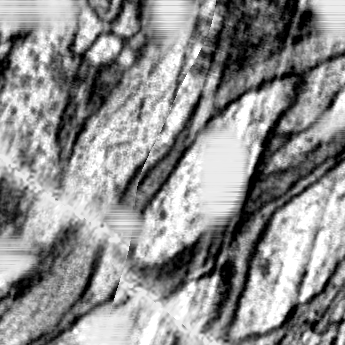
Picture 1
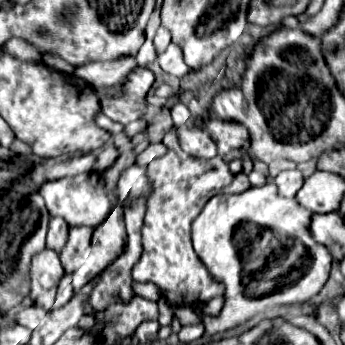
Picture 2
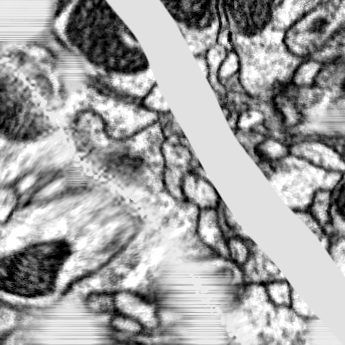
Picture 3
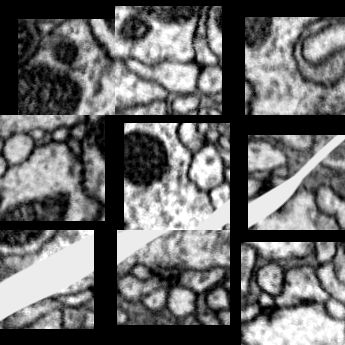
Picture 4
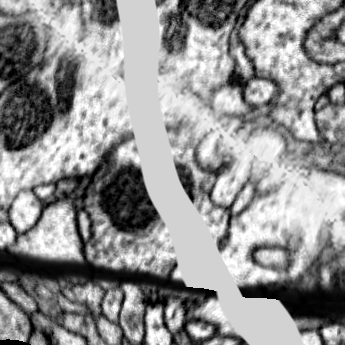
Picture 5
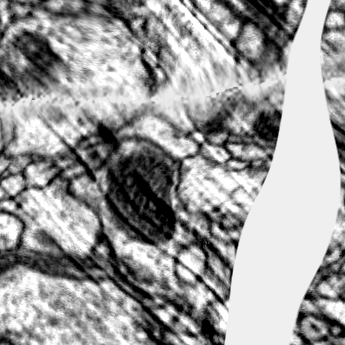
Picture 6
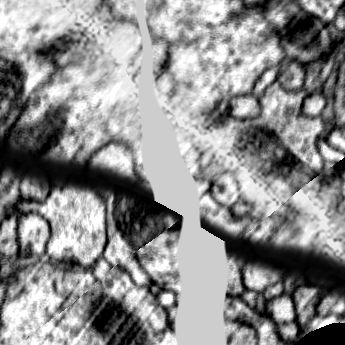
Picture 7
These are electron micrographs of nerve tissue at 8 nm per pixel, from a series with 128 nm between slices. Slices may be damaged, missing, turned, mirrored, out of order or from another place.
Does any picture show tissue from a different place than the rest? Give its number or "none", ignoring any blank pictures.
1

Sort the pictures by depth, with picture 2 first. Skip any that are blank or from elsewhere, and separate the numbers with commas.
2, 3, 4, 5, 6, 7

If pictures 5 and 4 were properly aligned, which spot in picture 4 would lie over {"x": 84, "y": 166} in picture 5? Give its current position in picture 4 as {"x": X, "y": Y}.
{"x": 76, "y": 115}

